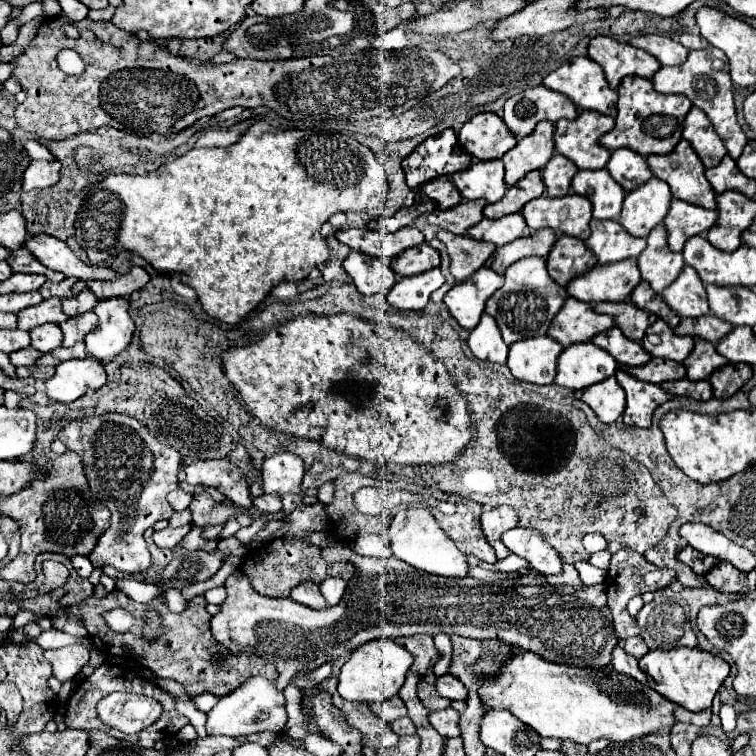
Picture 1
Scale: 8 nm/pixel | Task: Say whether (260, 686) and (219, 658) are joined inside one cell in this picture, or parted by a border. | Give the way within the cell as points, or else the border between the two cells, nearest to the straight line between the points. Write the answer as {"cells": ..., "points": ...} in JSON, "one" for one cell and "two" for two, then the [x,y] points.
{"cells":"two","points":[[219,698],[229,695],[232,691],[238,689],[240,685],[243,685],[250,677],[256,675],[263,675],[266,679],[275,682]]}

